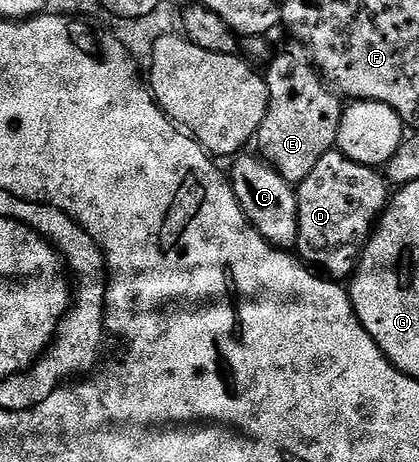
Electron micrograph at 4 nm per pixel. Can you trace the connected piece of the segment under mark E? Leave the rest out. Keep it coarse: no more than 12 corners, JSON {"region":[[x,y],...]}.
{"region":[[292,41],[266,70],[254,147],[299,185],[346,107]]}

